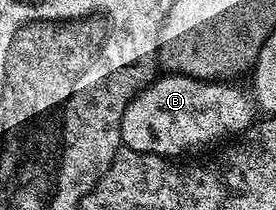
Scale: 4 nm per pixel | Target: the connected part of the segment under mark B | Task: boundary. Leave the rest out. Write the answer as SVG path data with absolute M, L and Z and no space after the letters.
M159 75L124 110L123 145L131 152L178 158L189 148L202 148L217 140L237 137L254 123L256 113L249 94L230 83L234 82L222 78L197 80L194 76Z

